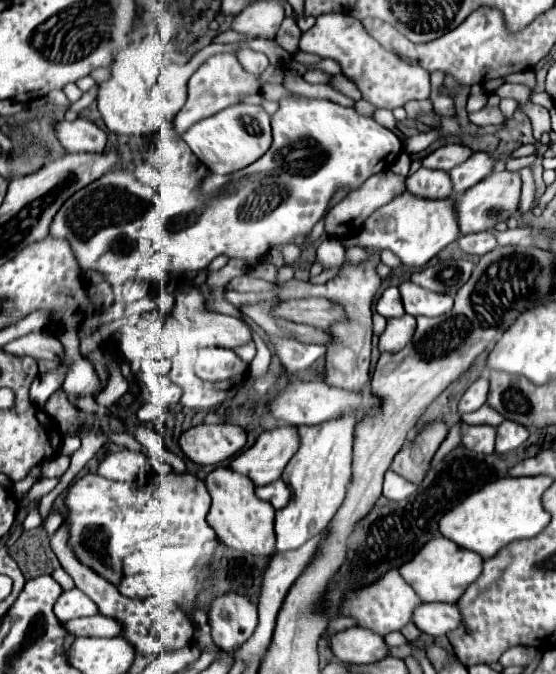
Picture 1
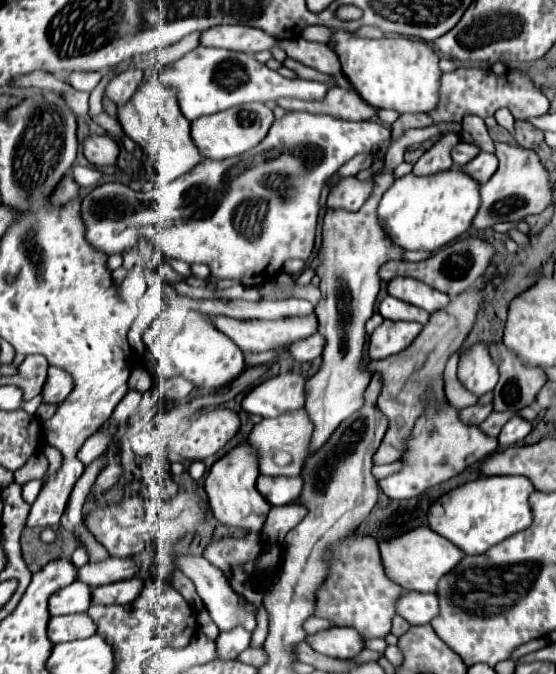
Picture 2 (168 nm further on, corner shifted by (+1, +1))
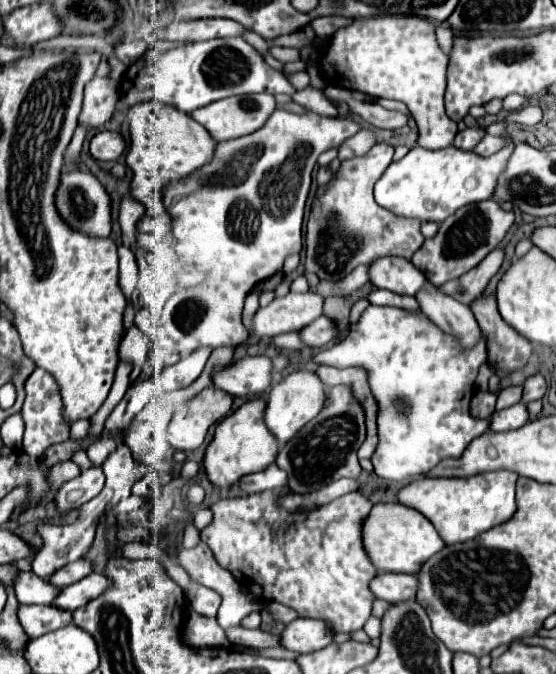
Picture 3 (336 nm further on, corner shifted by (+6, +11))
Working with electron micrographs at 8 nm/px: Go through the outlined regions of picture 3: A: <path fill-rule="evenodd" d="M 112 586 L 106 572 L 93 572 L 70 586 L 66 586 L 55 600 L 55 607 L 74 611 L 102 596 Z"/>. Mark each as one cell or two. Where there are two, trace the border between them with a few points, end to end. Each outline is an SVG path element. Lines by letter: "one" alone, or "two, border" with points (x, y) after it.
A: one

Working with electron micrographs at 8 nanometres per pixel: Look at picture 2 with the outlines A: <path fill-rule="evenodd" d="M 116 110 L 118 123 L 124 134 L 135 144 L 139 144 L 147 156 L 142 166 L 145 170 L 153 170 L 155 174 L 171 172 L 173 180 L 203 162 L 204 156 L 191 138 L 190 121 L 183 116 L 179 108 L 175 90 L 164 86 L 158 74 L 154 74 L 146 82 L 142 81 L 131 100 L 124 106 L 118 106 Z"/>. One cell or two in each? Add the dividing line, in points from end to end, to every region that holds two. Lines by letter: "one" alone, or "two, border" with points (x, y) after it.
A: one

